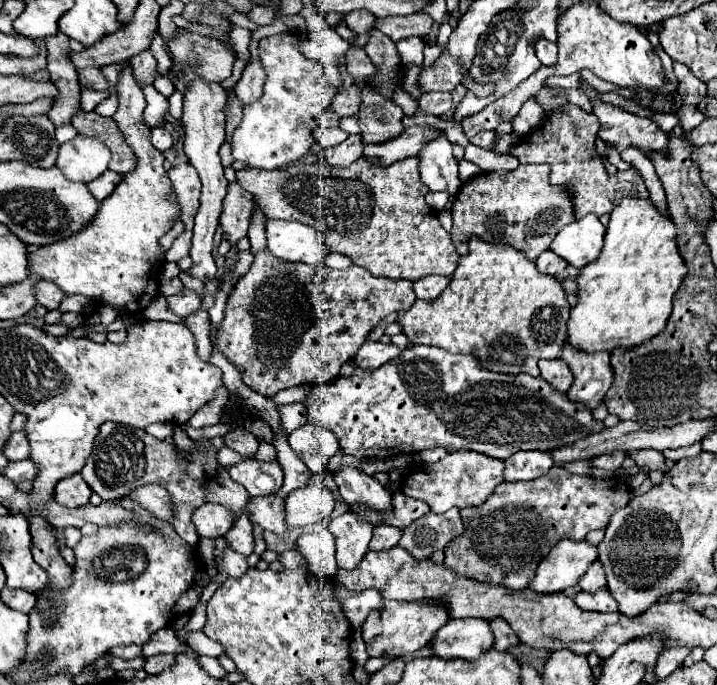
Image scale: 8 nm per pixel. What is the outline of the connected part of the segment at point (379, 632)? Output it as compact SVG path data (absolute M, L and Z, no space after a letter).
M382 601L378 613L370 613L366 625L362 625L362 639L370 657L404 657L422 649L434 639L434 633L446 625L448 609L436 601Z

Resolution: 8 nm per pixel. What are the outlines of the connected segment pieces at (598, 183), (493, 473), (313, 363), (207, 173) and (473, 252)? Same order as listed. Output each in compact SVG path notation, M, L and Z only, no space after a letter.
M566 105L566 109L558 111L556 115L550 115L544 125L540 125L534 133L528 133L524 139L520 139L520 143L510 151L510 155L514 155L520 163L548 163L550 165L550 183L552 185L562 185L568 189L568 193L574 199L574 215L576 219L584 217L586 213L594 213L594 215L604 215L604 213L612 213L612 209L616 205L620 205L620 201L630 193L636 195L640 199L648 197L648 189L640 177L639 171L632 167L625 171L618 171L615 176L610 176L604 169L602 157L592 157L590 151L594 149L594 141L598 137L598 119L592 113L584 113L582 109L578 109L576 105Z
M454 451L448 453L444 459L432 465L418 465L414 471L406 471L402 475L402 493L414 499L422 499L430 505L432 513L444 513L450 507L478 507L482 505L492 491L504 481L504 461L486 457L476 451Z
M262 251L254 257L254 263L250 267L250 271L240 277L240 281L234 285L226 309L224 309L224 319L220 323L220 327L216 329L216 349L240 371L242 381L254 389L256 393L262 393L266 397L282 391L282 389L290 389L296 385L322 385L326 381L332 381L334 377L338 377L340 367L354 357L354 353L362 347L362 343L368 339L368 333L372 327L376 327L388 313L392 311L400 311L400 309L410 309L410 305L414 303L414 291L412 291L412 283L410 281L390 281L384 277L370 277L370 273L362 267L348 267L344 271L336 271L336 269L328 269L324 265L304 265L304 263L286 263L286 261L278 261L276 257L272 257L268 251Z
M202 79L190 83L190 89L184 93L184 111L182 111L182 129L184 129L184 153L188 163L198 171L202 179L202 197L200 209L196 213L196 225L192 235L192 267L186 271L188 275L208 283L216 275L216 263L212 257L212 237L218 227L218 217L222 213L222 201L228 191L228 181L224 179L224 167L218 157L218 149L224 143L224 105L228 101L228 93L218 83L206 83Z
M472 237L468 247L470 253L466 257L460 257L458 269L452 275L452 283L440 297L436 297L434 301L416 299L410 311L398 313L402 333L408 337L408 341L414 341L414 345L434 345L450 353L474 355L484 369L496 373L528 373L532 377L538 377L538 361L558 359L566 341L566 321L570 305L560 281L550 275L538 273L534 261L528 261L510 245L490 245L480 241L478 237Z

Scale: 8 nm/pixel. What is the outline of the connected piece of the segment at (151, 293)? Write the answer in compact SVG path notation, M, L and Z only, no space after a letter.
M130 67L120 73L118 103L114 121L136 155L134 171L126 173L114 193L100 203L94 221L82 233L36 249L30 257L30 267L42 279L54 281L66 295L82 293L98 305L112 305L120 315L138 315L158 295L158 275L164 263L164 251L158 239L170 231L178 209L174 205L172 183L162 167L164 155L150 143L150 127L142 117L146 101Z

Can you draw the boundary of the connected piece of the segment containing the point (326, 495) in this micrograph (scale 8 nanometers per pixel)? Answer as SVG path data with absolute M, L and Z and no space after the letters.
M306 485L302 489L296 489L284 499L286 523L290 529L314 525L314 523L330 517L334 503L336 503L336 499L334 499L332 491L326 487Z

